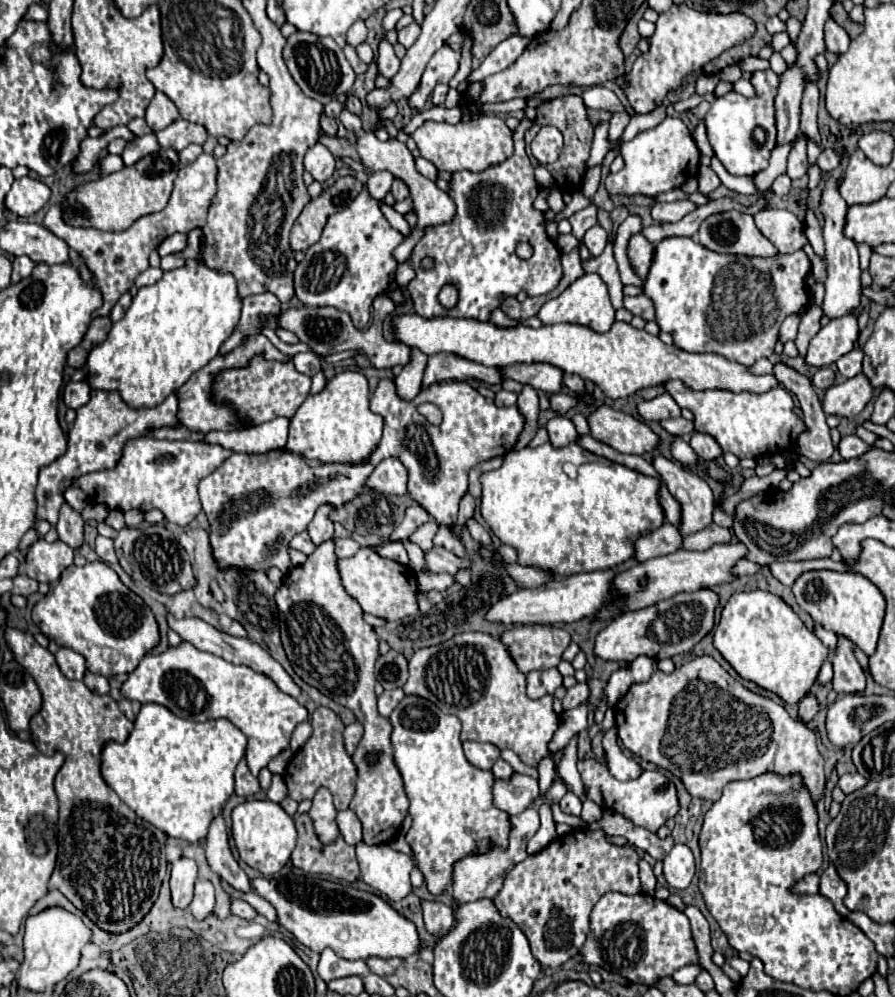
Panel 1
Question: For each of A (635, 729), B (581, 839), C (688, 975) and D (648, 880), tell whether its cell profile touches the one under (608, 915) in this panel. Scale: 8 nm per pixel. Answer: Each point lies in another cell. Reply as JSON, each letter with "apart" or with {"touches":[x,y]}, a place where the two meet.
{"A":"apart","B":{"touches":[593,908]},"C":{"touches":[683,966]},"D":{"touches":[647,893]}}

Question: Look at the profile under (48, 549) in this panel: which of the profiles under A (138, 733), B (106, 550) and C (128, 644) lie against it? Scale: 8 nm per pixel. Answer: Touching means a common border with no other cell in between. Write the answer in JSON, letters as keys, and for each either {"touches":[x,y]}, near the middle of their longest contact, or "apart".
{"A":"apart","B":"apart","C":{"touches":[63,570]}}

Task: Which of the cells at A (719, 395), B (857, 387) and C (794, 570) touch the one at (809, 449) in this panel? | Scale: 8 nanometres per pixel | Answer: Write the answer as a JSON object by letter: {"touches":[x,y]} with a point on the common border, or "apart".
{"A":{"touches":[800,434]},"B":{"touches":[823,409]},"C":"apart"}

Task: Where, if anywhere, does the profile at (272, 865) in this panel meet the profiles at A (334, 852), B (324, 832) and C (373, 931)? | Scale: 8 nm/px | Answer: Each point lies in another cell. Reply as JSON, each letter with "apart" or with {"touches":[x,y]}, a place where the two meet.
{"A":{"touches":[296,838]},"B":"apart","C":{"touches":[269,876]}}

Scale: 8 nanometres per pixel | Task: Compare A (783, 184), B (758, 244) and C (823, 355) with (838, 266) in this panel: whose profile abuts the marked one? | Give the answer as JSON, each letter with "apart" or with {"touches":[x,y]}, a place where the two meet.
{"A":"apart","B":"apart","C":{"touches":[843,315]}}

